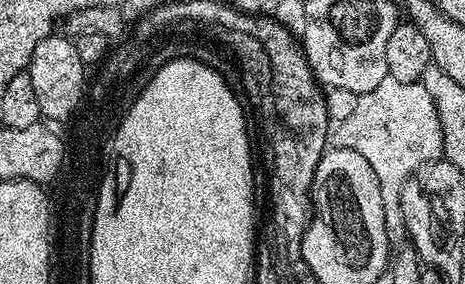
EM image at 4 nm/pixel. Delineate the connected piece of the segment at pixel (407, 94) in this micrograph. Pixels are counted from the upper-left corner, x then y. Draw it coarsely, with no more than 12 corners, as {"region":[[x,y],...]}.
{"region":[[387,77],[336,124],[379,177],[389,242],[403,185],[443,155],[424,82]]}

